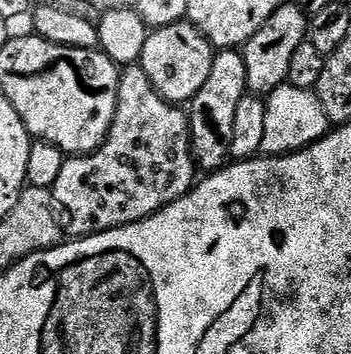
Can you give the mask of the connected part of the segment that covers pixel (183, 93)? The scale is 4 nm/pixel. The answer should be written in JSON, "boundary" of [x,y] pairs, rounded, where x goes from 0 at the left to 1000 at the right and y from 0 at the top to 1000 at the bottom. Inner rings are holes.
{"boundary":[[[538,59],[496,62],[484,73],[453,73],[419,93],[399,195],[436,263],[481,294],[530,294],[558,271],[613,192],[613,144]],[[521,288],[521,291],[519,291]]]}

